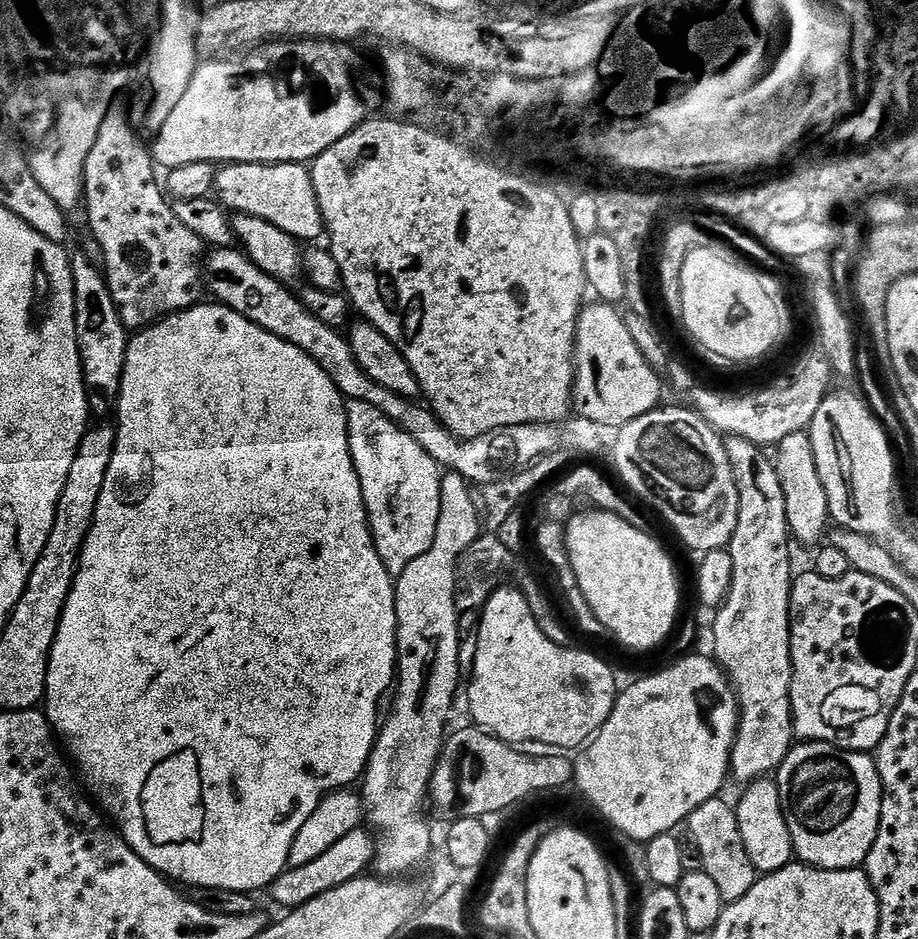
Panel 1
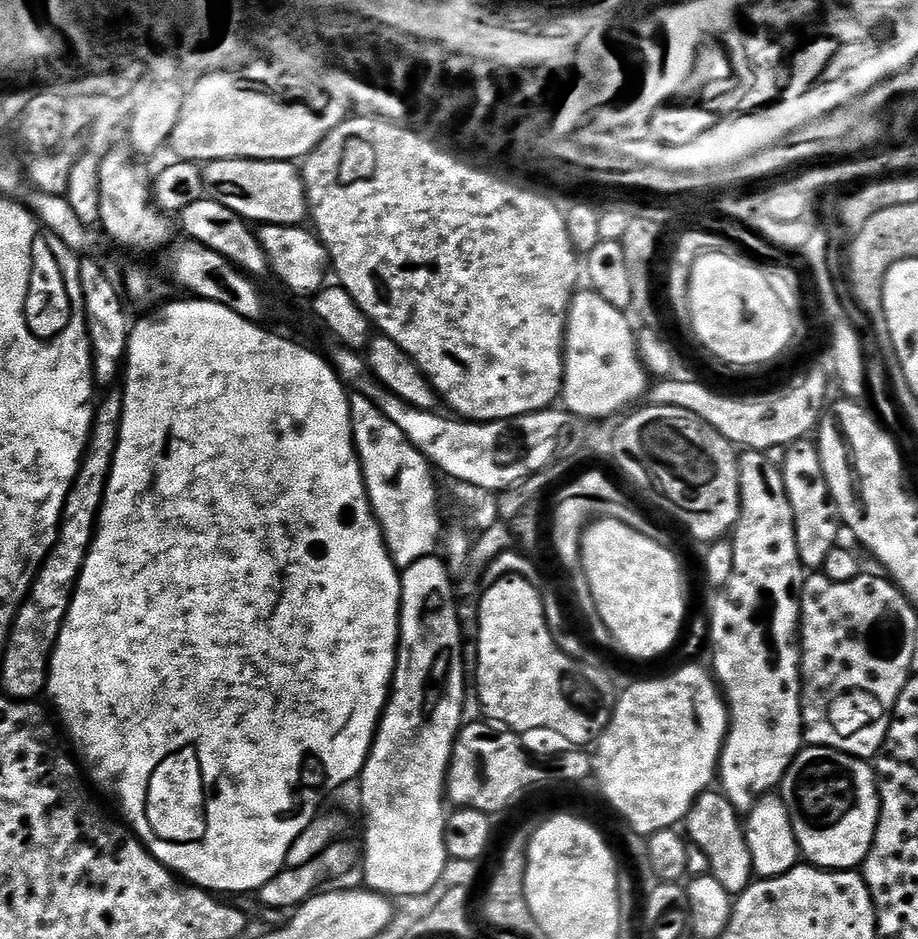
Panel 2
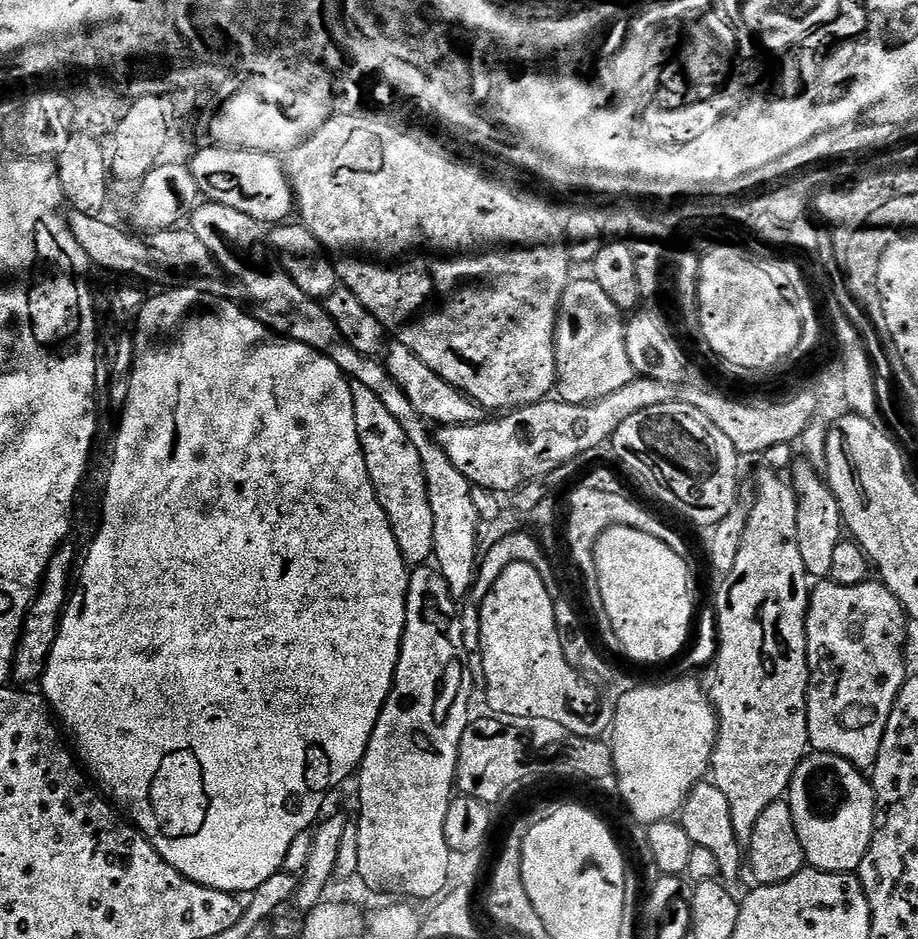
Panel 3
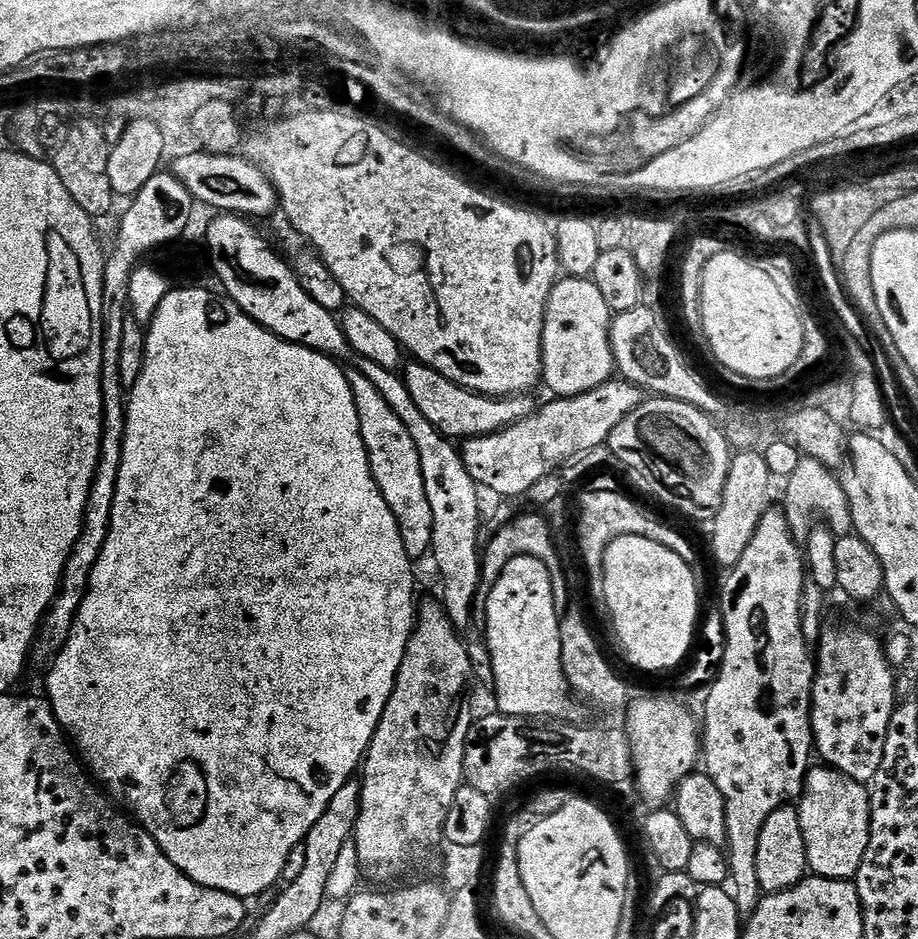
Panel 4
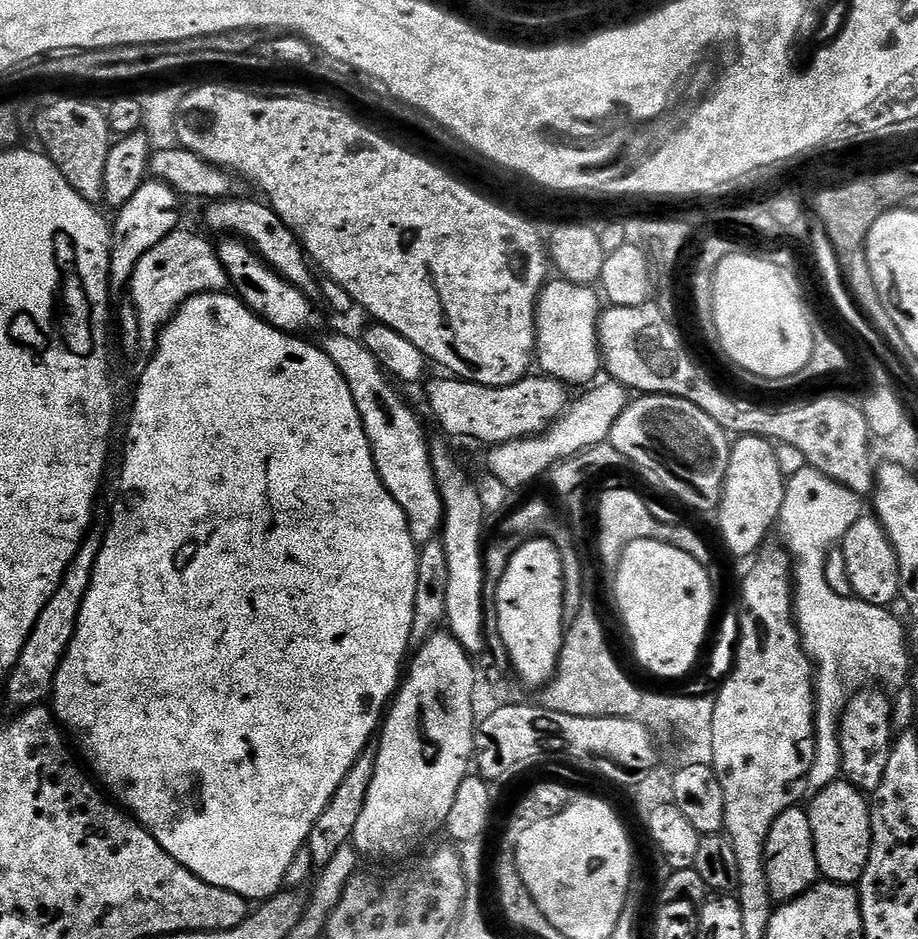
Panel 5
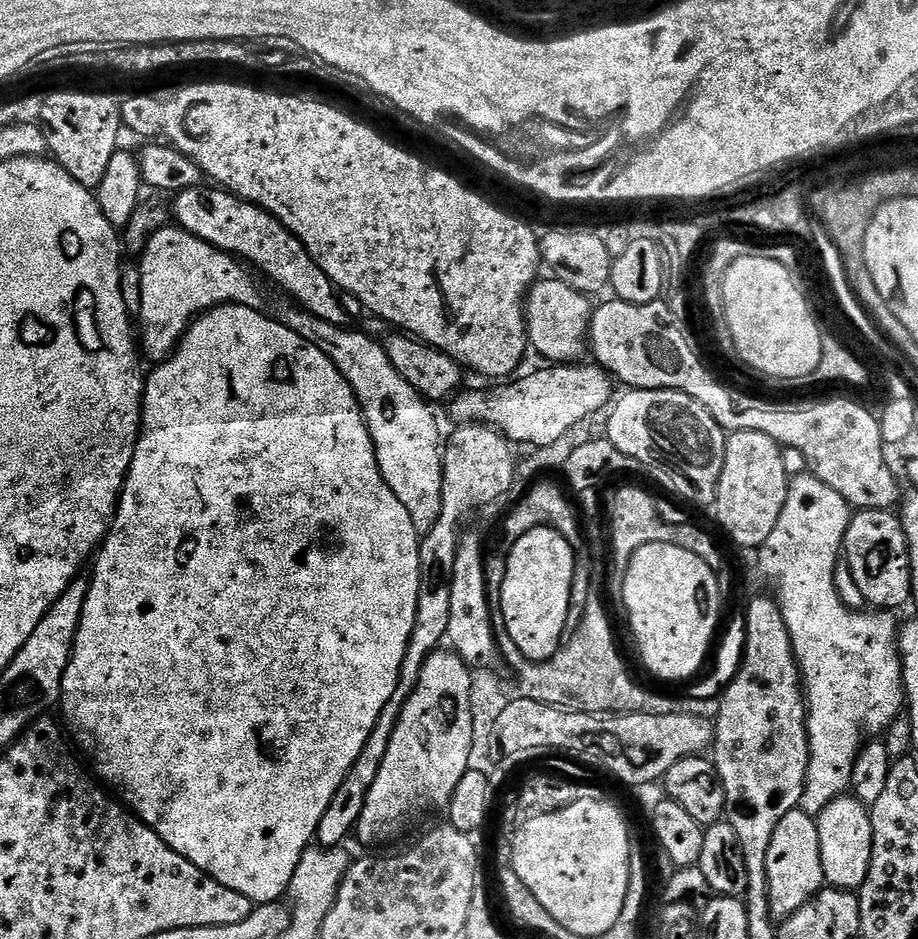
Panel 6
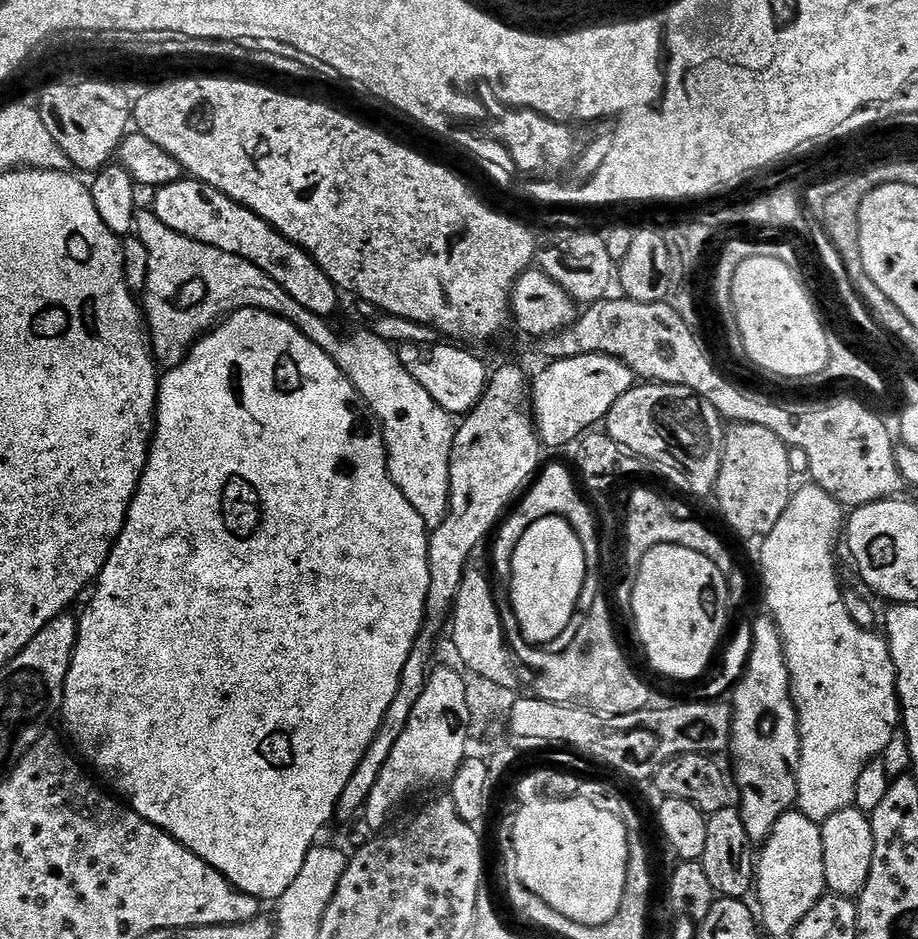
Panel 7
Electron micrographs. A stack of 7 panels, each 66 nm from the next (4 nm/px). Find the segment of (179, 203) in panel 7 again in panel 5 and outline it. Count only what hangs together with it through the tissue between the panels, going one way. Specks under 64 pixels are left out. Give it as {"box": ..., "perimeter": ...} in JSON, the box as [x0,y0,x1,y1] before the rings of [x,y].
{"box":[204,197,322,301],"perimeter":[[[225,197],[222,200],[211,201],[204,214],[207,226],[214,232],[224,232],[220,234],[238,236],[247,241],[284,280],[290,281],[292,285],[302,290],[309,300],[319,301],[322,295],[321,281],[312,275],[311,263],[296,235],[278,218],[271,205],[245,198]]]}

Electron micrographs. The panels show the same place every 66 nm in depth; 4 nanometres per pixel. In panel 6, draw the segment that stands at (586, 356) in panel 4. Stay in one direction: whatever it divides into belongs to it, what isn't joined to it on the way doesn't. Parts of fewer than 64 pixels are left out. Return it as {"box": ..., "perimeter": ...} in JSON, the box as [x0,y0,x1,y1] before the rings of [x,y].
{"box":[526,278,594,364],"perimeter":[[[555,278],[537,279],[526,297],[526,319],[528,321],[528,343],[531,351],[545,356],[545,361],[571,364],[585,355],[588,344],[588,322],[592,318],[594,304],[585,293],[566,286],[566,282]]]}

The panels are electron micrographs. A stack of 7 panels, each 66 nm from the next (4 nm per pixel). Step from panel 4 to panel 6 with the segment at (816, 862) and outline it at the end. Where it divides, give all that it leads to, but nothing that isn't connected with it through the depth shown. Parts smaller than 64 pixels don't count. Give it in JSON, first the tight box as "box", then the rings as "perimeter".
{"box":[815,794,872,890],"perimeter":[[[851,794],[836,796],[815,817],[818,846],[822,850],[825,885],[845,890],[859,890],[866,882],[872,857],[872,818],[862,801]]]}

